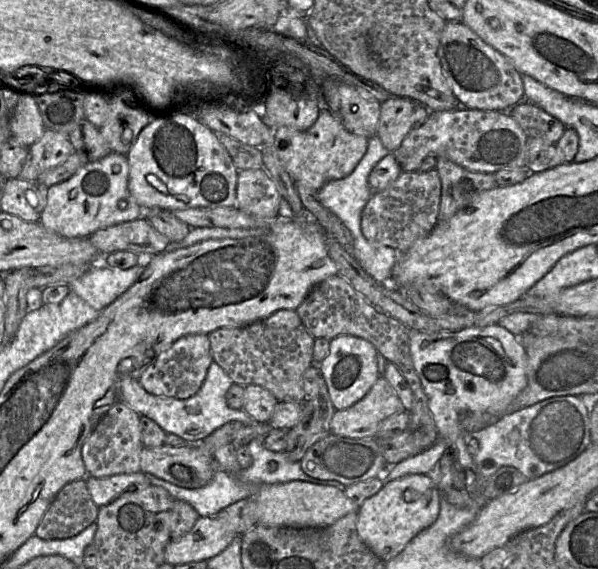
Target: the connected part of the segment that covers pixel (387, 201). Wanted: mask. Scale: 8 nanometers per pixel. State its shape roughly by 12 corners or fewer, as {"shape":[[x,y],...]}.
{"shape":[[434,168],[372,193],[361,230],[405,253],[438,223]]}

